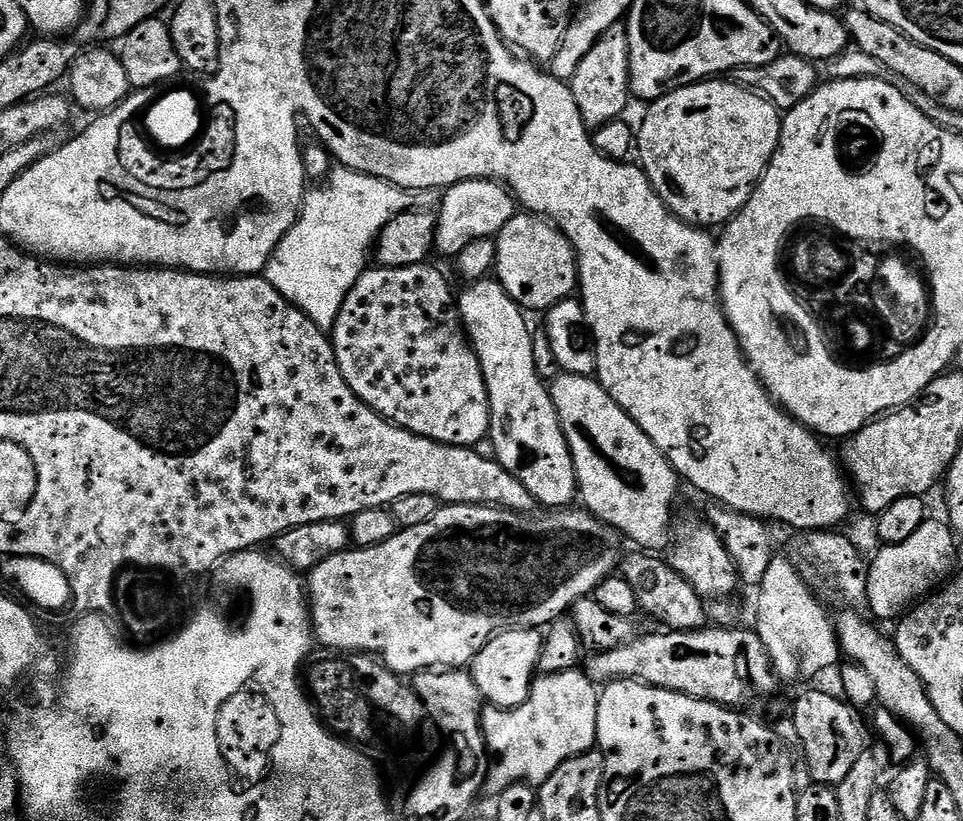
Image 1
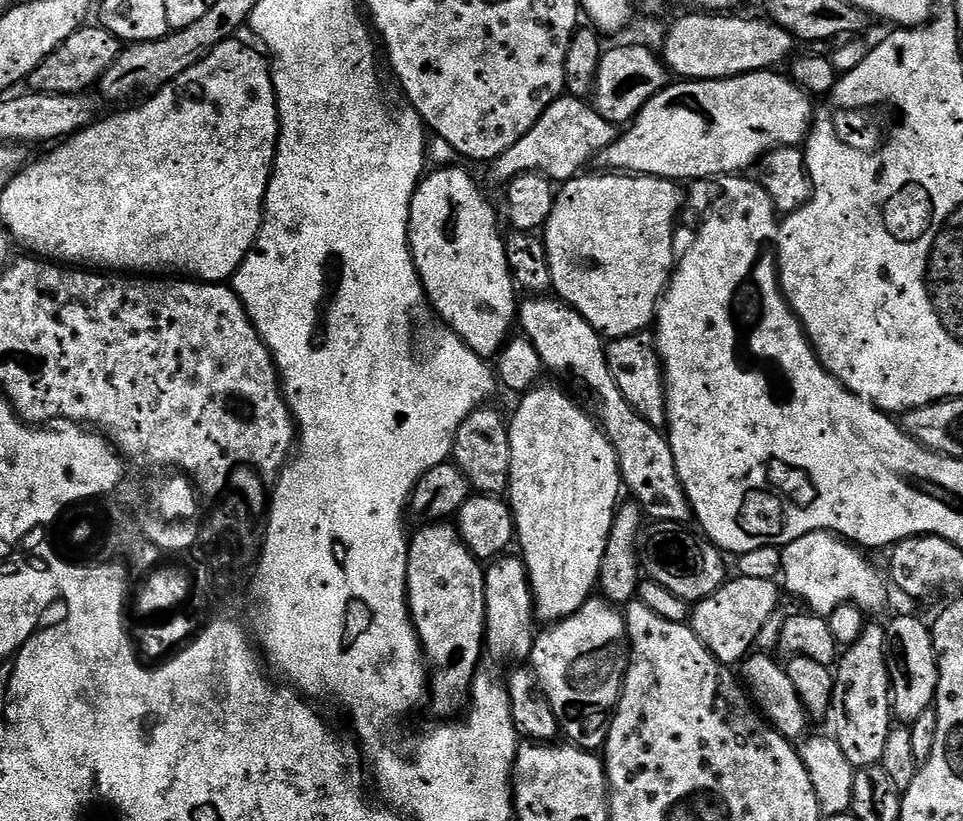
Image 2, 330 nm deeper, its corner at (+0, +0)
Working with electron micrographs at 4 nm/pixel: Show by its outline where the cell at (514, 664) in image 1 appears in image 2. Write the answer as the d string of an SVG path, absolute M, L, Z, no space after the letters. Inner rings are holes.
M537 386L523 393L508 424L512 461L506 499L516 520L518 552L528 568L528 581L532 583L534 612L541 621L547 622L559 622L574 615L593 595L622 493L614 446L595 419L565 392L560 388Z

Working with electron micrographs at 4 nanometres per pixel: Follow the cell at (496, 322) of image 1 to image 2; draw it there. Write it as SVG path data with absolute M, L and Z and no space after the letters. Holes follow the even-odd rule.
M460 167L436 168L420 181L410 206L408 247L412 249L412 261L416 264L430 308L432 304L433 310L444 319L441 321L457 332L462 342L474 350L474 354L492 358L513 335L518 320L518 289L512 283L504 253L505 237L500 236L500 228L496 225L496 212L491 202L480 193L479 186L472 181L471 174Z

